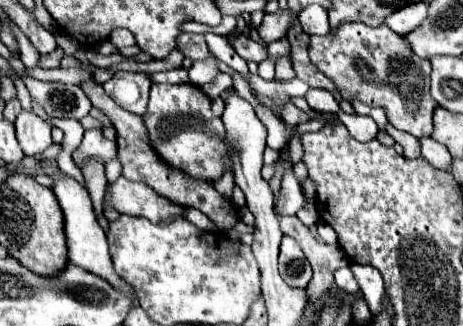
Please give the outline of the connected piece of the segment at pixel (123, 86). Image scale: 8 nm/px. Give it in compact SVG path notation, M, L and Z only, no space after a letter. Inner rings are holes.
M116 72L104 84L104 90L120 108L142 116L146 112L150 86L152 80L148 72Z

